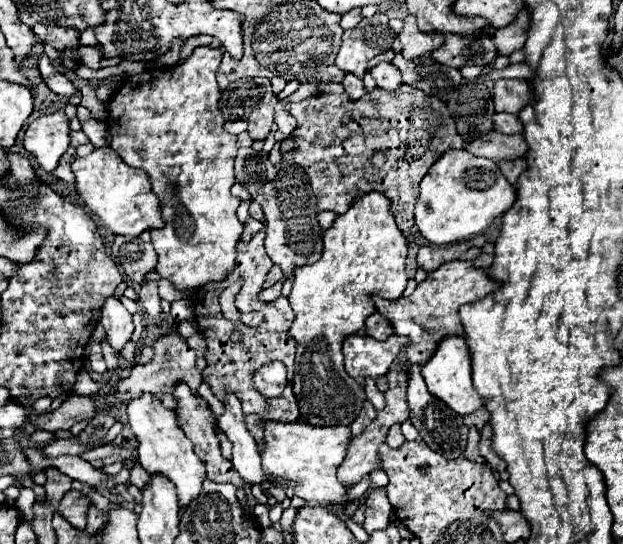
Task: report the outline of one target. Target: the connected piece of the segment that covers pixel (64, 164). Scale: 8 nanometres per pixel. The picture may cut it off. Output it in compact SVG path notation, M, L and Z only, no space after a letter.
M73 150L65 152L65 154L61 156L61 160L59 160L59 166L53 170L55 178L59 178L59 180L63 180L63 182L67 182L67 184L73 184L73 182L75 182L75 180L73 180L73 172L71 172L71 162L73 162L73 160L75 160Z

